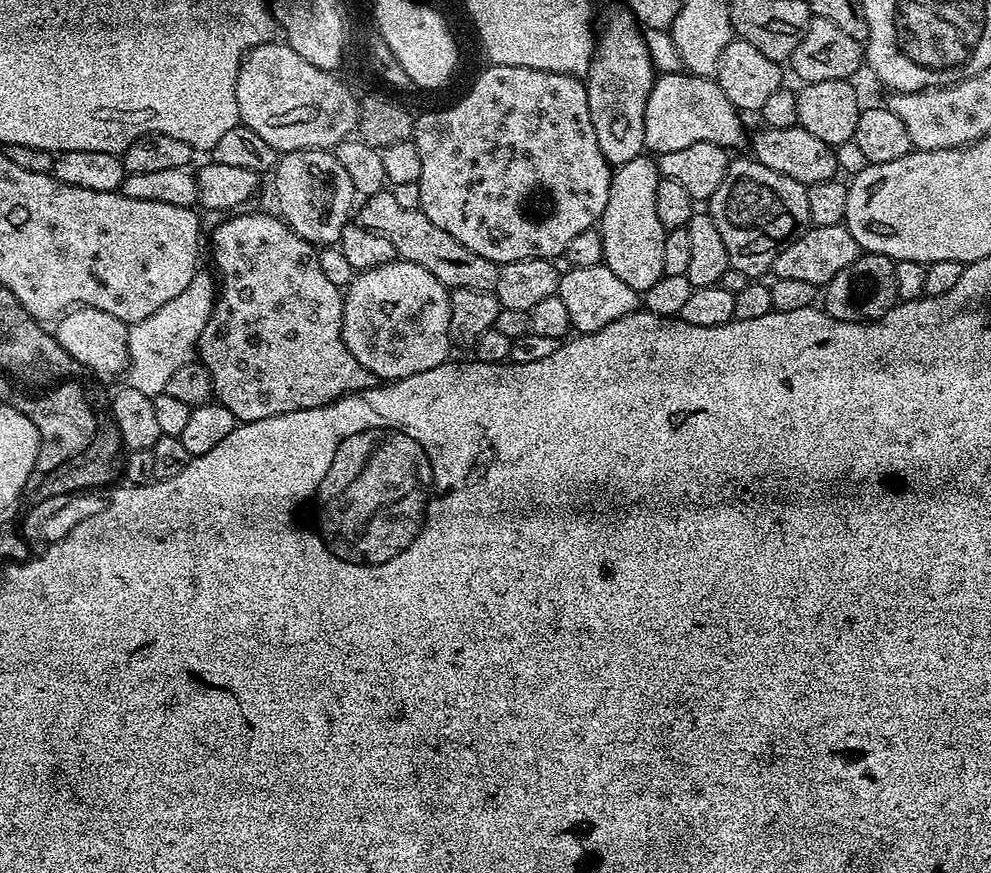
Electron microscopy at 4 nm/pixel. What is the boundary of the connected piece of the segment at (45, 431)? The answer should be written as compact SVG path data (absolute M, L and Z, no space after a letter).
M60 382L49 387L45 396L37 400L31 400L24 396L18 401L18 407L22 415L30 418L38 430L40 445L36 455L35 471L40 474L47 474L62 462L74 458L74 454L82 454L93 447L98 436L98 419L92 413L92 404L88 396L79 388L76 382Z

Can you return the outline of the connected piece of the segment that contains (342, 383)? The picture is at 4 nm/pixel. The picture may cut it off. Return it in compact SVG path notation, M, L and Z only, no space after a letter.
M244 210L239 214L232 214L221 219L224 221L217 226L212 240L213 266L211 265L211 267L218 277L218 295L216 304L212 307L210 318L200 335L198 360L199 363L206 366L206 370L210 370L215 399L222 406L226 406L226 410L230 410L230 414L234 414L237 421L247 422L280 416L284 412L301 412L311 408L321 408L336 400L341 400L343 396L349 396L355 392L365 392L377 387L378 381L375 374L366 370L366 366L362 366L362 362L358 362L358 358L354 358L354 354L350 354L350 350L342 338L344 292L328 277L327 270L320 265L320 256L316 253L319 251L314 250L313 244L306 242L294 229L289 228L279 215L267 216L264 212L248 211Z

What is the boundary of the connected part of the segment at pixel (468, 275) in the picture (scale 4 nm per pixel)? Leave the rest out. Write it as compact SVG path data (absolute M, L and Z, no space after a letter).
M390 190L367 197L361 204L364 205L361 208L359 205L358 223L363 228L369 228L382 234L382 238L390 238L399 259L414 262L418 266L422 266L422 270L430 270L430 274L434 274L434 278L438 278L438 282L442 282L444 287L449 290L461 288L462 290L495 293L498 274L500 273L498 265L490 262L490 258L482 258L482 254L474 254L474 250L466 250L466 246L462 246L462 242L458 242L458 238L450 238L450 234L446 234L446 230L434 226L434 222L430 222L430 218L426 218L426 214L421 212L419 208L406 210L406 206L399 204Z

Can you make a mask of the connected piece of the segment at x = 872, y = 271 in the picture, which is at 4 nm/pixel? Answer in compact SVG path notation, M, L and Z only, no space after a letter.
M864 252L846 270L834 274L834 278L822 288L822 308L829 316L842 322L868 324L872 320L880 320L898 303L894 286L894 270L896 261L882 254Z

